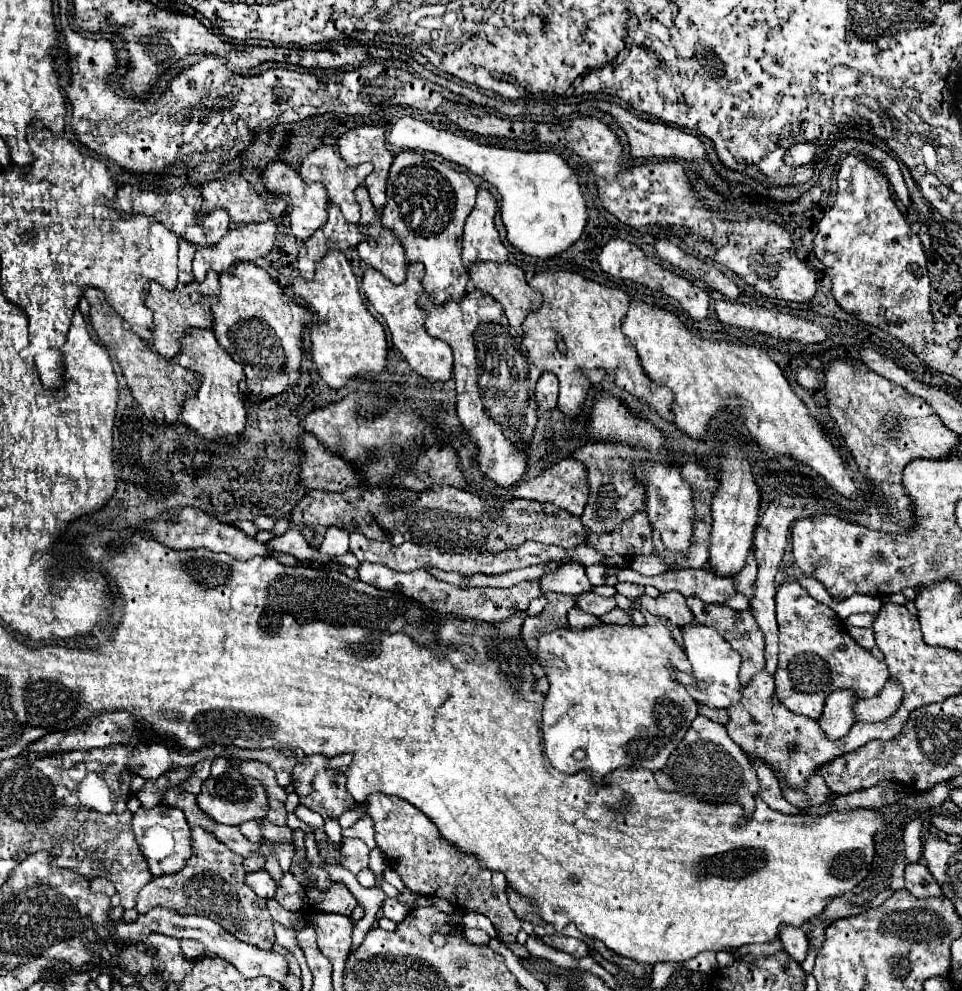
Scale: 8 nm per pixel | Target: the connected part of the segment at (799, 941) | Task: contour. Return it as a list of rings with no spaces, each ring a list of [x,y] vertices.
[[[787,925],[787,927],[781,927],[779,939],[781,939],[781,943],[783,943],[783,949],[785,949],[797,963],[801,963],[801,961],[805,959],[809,941],[807,941],[807,937],[805,937],[805,933],[803,933],[801,929],[789,927],[789,925]]]

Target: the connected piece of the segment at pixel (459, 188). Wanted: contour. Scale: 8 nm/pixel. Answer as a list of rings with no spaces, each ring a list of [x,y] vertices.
[[[401,151],[393,159],[389,179],[387,179],[387,203],[383,209],[381,223],[383,227],[397,231],[401,245],[405,247],[405,255],[411,263],[421,261],[425,265],[425,277],[421,283],[425,291],[433,295],[435,303],[459,301],[465,295],[469,275],[461,261],[461,235],[463,235],[463,223],[475,207],[475,193],[477,193],[477,187],[467,173],[453,169],[447,161],[437,159],[431,153]]]

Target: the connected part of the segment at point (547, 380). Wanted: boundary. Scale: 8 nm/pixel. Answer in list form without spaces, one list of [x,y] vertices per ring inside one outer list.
[[[543,373],[537,381],[537,405],[545,413],[557,405],[557,379],[553,373]]]

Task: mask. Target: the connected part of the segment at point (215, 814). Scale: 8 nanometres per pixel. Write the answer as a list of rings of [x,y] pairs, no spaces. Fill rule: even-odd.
[[[235,769],[225,771],[219,779],[209,777],[203,787],[201,793],[197,795],[197,805],[199,809],[209,815],[211,819],[215,819],[221,825],[241,825],[243,821],[251,821],[251,819],[263,819],[267,815],[267,795],[263,785],[257,779],[245,777]]]

